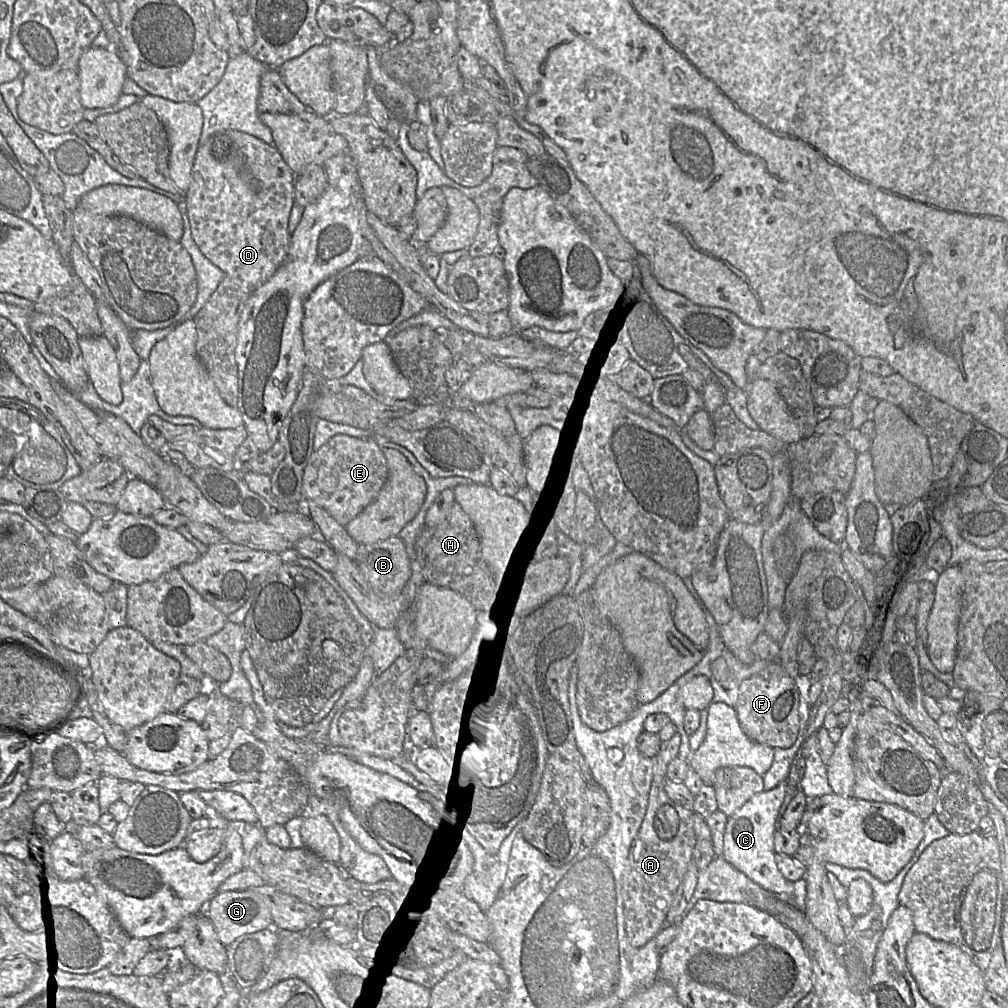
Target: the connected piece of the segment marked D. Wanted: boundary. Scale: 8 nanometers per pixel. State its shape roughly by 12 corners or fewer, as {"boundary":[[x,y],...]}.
{"boundary":[[237,130],[200,140],[193,240],[251,292],[291,240],[294,174]]}

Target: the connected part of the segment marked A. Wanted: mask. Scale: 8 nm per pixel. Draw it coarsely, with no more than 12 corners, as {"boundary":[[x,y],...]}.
{"boundary":[[681,736],[653,757],[623,874],[635,948],[665,927],[692,860],[694,812],[665,792]]}

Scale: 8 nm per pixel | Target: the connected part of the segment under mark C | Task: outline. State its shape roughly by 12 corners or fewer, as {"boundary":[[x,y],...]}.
{"boundary":[[802,743],[786,781],[730,815],[722,857],[804,911],[806,882],[787,880],[774,836],[787,784],[799,790]]}

